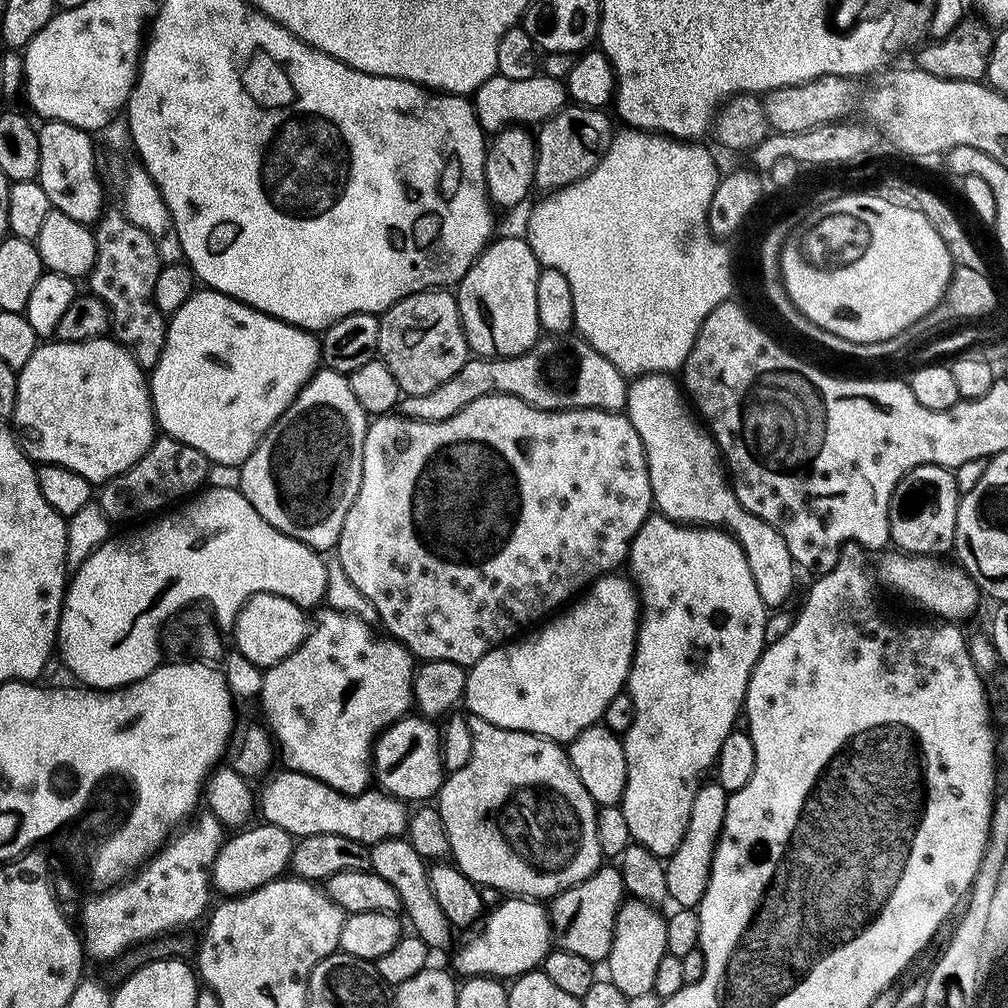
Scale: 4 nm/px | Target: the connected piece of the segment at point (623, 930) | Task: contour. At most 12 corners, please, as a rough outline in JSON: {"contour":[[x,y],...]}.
{"contour":[[625,899],[607,975],[630,998],[653,991],[665,913]]}

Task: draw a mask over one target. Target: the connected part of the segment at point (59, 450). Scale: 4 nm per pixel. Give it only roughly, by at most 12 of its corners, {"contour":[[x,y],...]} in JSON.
{"contour":[[114,338],[41,343],[14,431],[93,486],[156,441],[150,380]]}

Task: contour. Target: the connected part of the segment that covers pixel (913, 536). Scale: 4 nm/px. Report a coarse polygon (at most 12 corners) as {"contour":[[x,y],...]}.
{"contour":[[923,464],[888,508],[891,543],[911,556],[953,549],[955,473]]}

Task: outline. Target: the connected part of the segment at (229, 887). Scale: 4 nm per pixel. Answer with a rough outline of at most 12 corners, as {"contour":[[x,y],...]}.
{"contour":[[276,825],[233,833],[210,884],[243,896],[287,871],[294,838]]}

